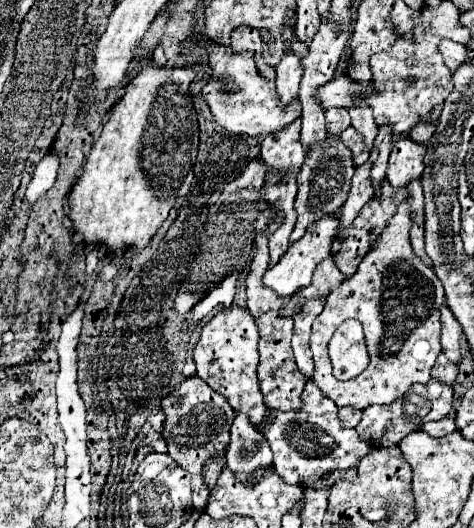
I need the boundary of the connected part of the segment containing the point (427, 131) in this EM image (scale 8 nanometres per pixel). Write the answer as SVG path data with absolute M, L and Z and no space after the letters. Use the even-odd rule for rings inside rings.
M420 122L418 126L414 126L410 130L410 138L416 140L416 142L420 142L420 144L426 144L432 134L434 134L434 126L432 124L424 124L424 122Z

